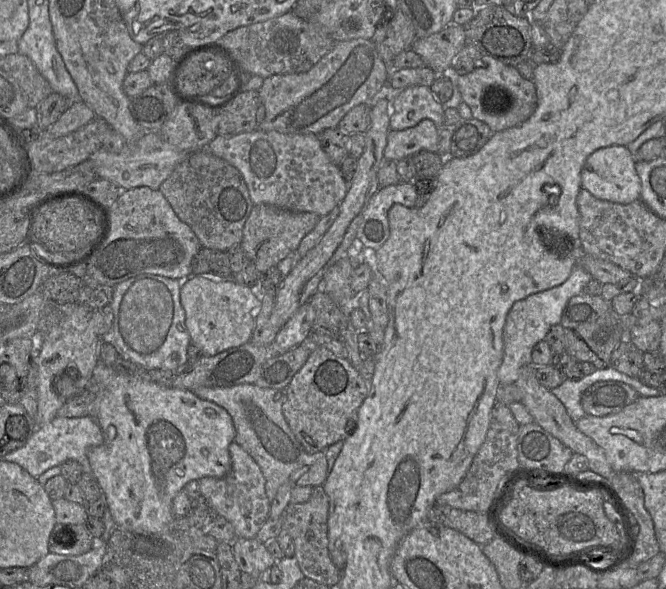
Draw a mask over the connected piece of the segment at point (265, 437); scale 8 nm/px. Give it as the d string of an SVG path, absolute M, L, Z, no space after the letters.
M239 384L231 387L197 387L192 391L199 398L214 402L230 414L236 431L234 442L259 465L270 502L283 484L291 487L316 487L324 484L328 477L325 453L308 453L296 439L282 412L286 399L285 390Z

